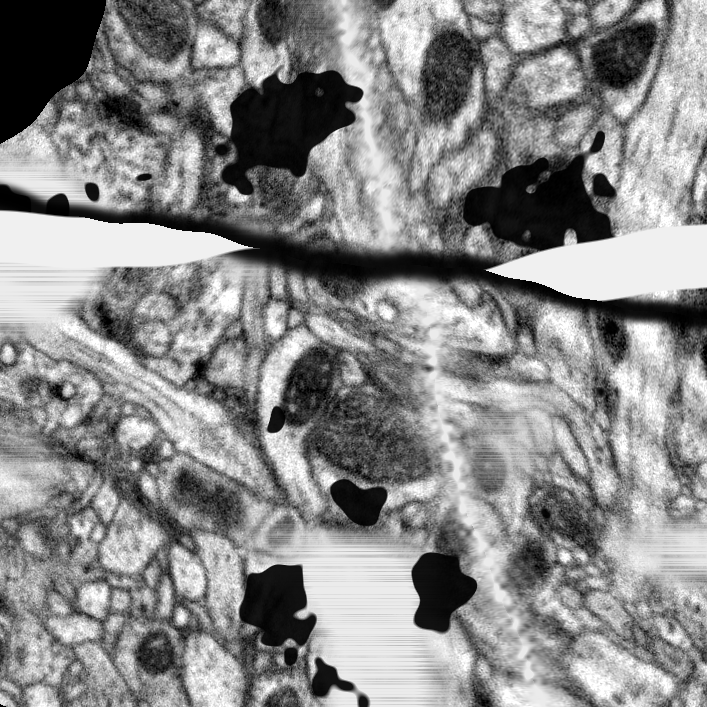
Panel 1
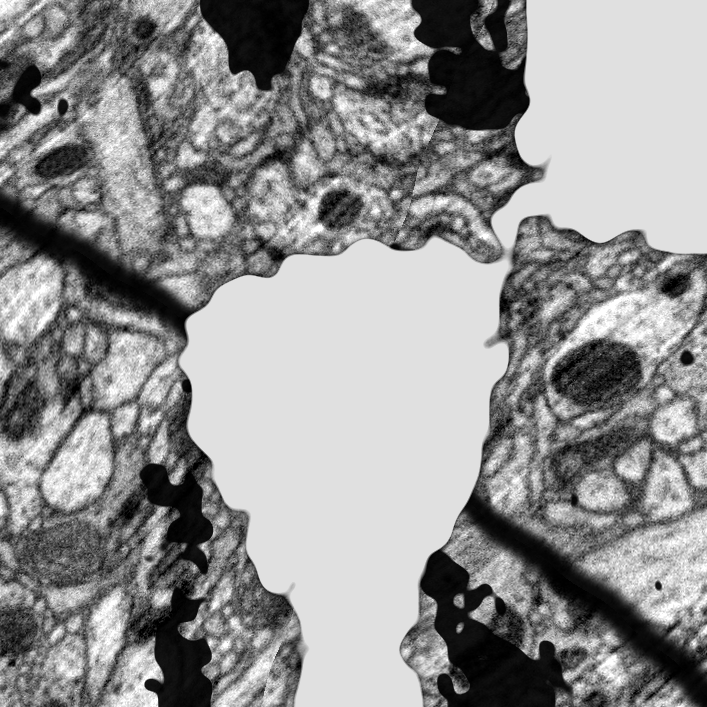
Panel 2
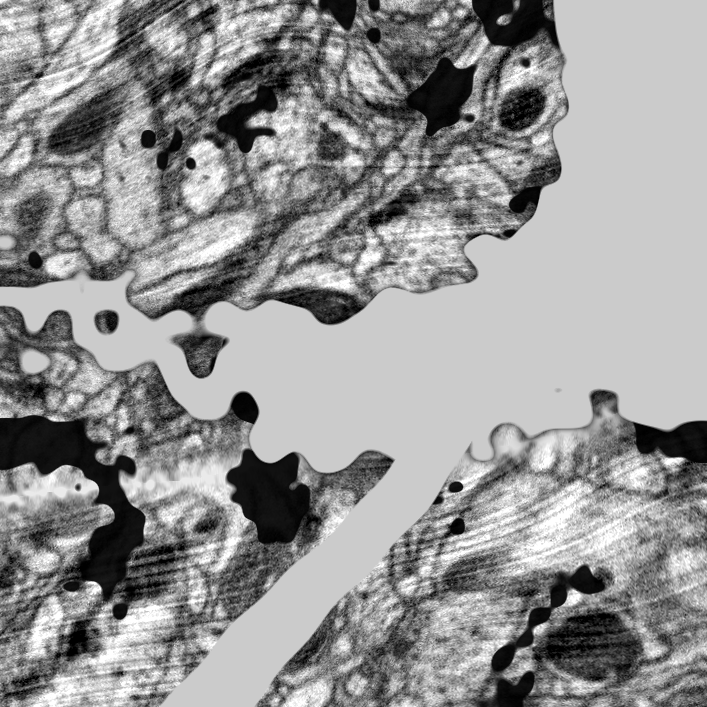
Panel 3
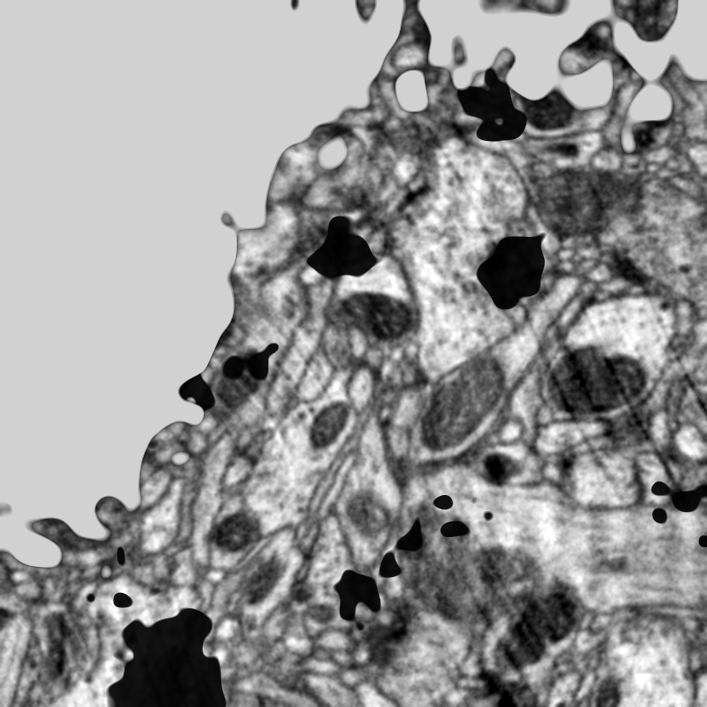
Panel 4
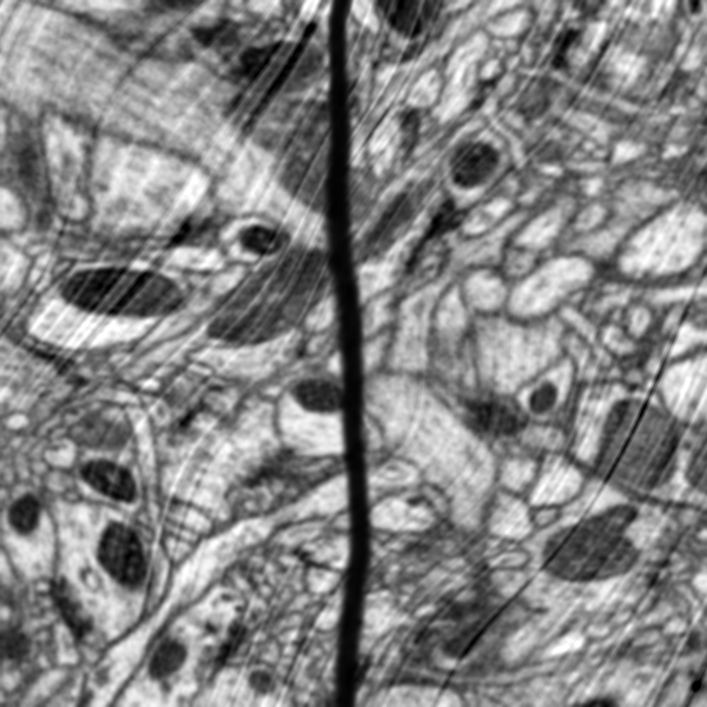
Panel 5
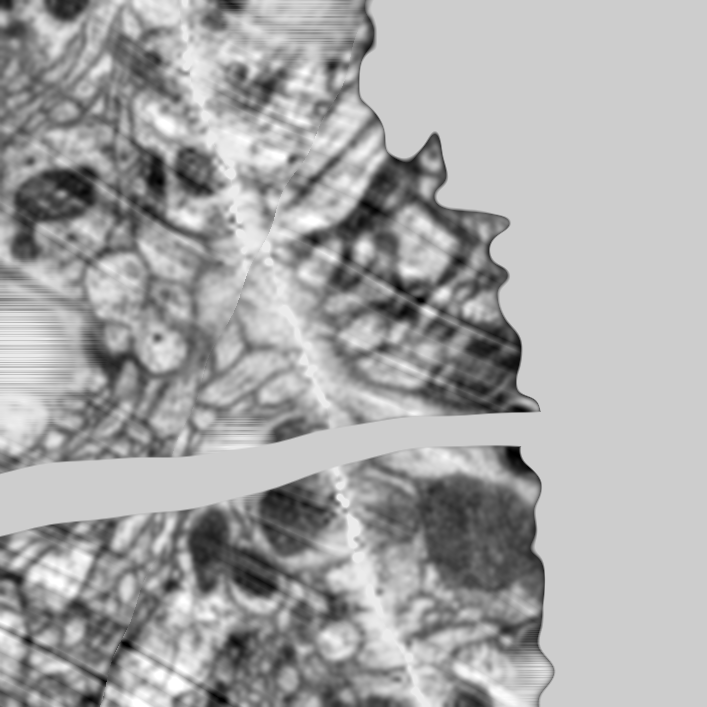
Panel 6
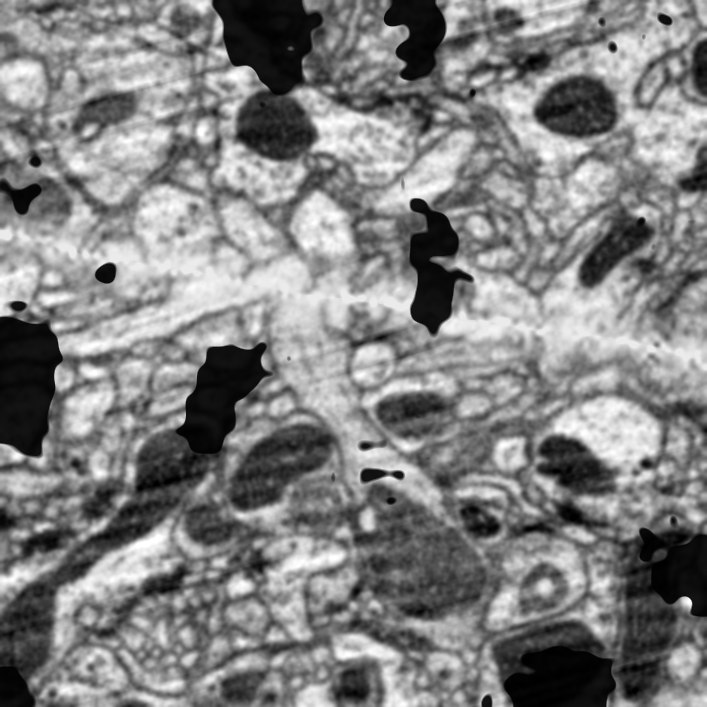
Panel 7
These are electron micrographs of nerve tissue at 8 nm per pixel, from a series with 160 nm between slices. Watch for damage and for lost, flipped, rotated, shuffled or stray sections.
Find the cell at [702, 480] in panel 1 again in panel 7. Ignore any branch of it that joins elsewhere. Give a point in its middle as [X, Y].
[317, 702]

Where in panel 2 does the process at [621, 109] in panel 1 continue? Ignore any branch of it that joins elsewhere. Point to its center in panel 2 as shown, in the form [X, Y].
[665, 494]

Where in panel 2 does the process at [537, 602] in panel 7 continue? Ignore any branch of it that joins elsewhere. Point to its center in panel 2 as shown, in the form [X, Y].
[601, 492]

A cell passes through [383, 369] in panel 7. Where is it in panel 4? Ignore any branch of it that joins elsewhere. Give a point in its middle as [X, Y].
[362, 389]

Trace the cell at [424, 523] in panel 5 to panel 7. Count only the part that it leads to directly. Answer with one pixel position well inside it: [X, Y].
[318, 225]

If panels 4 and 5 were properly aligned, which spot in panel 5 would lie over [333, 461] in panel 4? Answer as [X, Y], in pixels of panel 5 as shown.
[364, 244]

